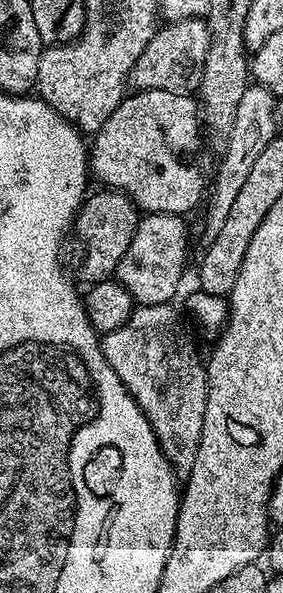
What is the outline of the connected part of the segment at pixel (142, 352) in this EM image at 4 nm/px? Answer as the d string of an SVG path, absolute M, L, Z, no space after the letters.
M146 304L133 307L132 317L118 330L103 333L102 347L106 362L118 374L134 402L146 414L156 435L156 441L164 451L173 469L187 474L198 458L198 442L202 438L202 422L206 418L208 401L208 370L205 361L196 353L196 344L184 329L185 317L175 312L172 304Z

